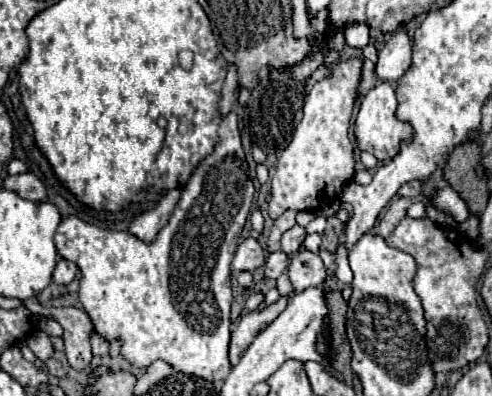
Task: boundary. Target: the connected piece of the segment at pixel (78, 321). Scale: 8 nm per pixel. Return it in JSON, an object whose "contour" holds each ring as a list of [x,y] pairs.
{"contour":[[[36,297],[22,301],[32,314],[43,315],[48,319],[56,319],[64,329],[64,343],[66,343],[66,357],[68,363],[82,371],[88,367],[92,359],[90,351],[90,333],[94,329],[86,311],[76,307],[44,307]]]}

